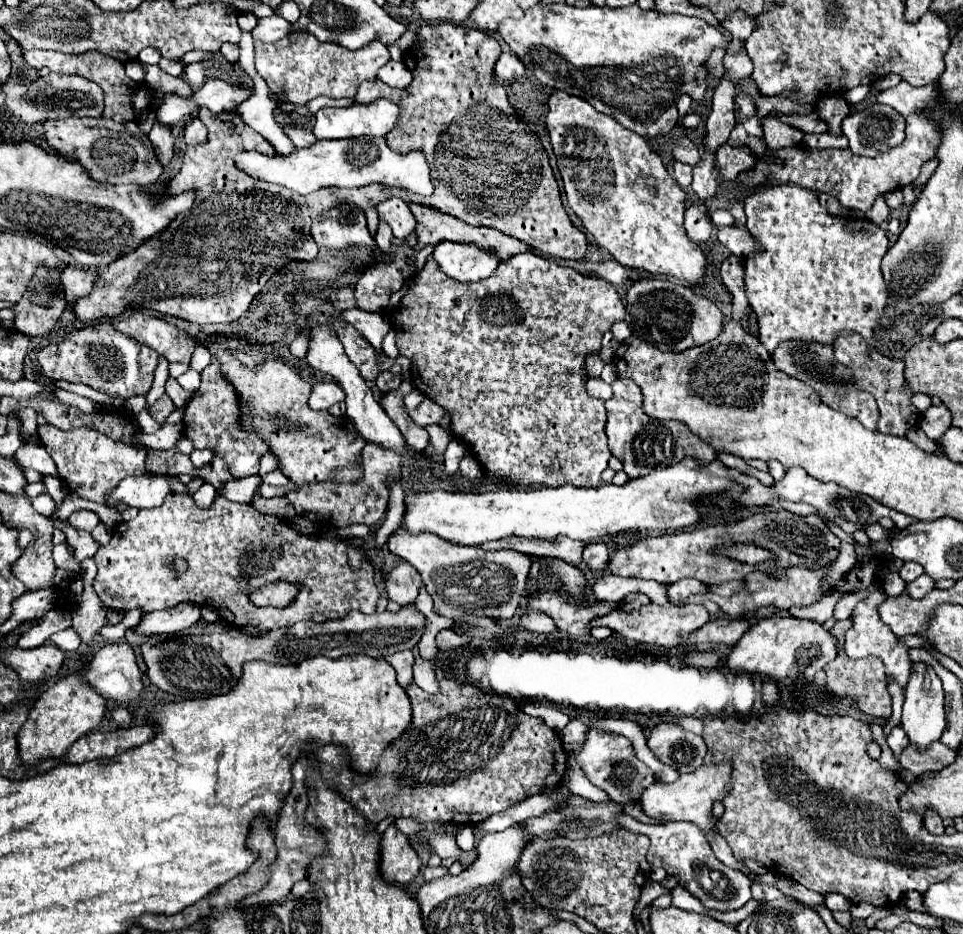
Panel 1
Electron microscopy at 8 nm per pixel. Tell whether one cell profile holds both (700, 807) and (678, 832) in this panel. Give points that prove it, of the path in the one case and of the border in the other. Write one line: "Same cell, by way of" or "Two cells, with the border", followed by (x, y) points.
Two cells, with the border (667, 822), (694, 823), (705, 834), (706, 840), (719, 861), (747, 875)

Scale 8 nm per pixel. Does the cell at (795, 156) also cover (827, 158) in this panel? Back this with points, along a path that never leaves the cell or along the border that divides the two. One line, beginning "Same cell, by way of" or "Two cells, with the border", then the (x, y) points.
Same cell, by way of (811, 155)

